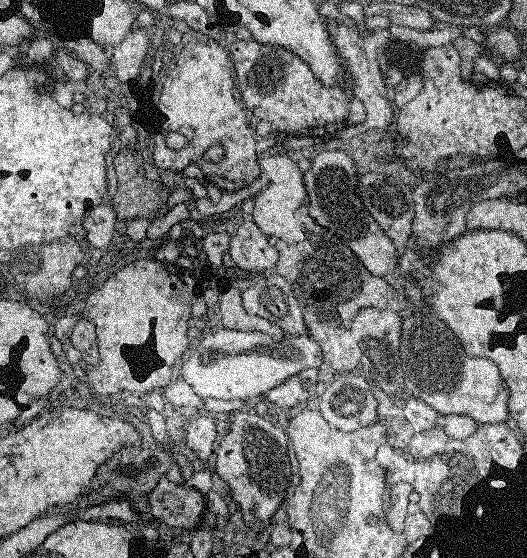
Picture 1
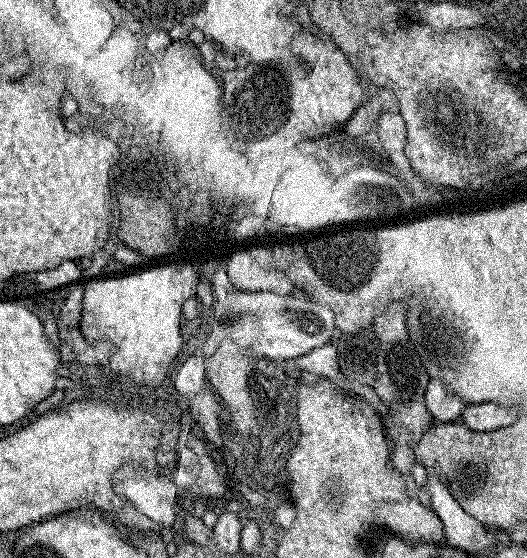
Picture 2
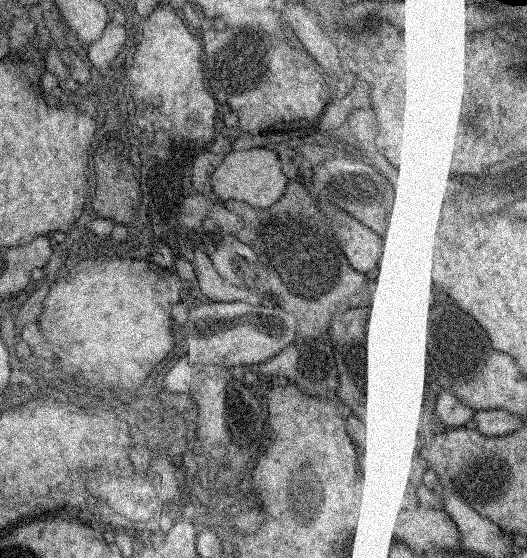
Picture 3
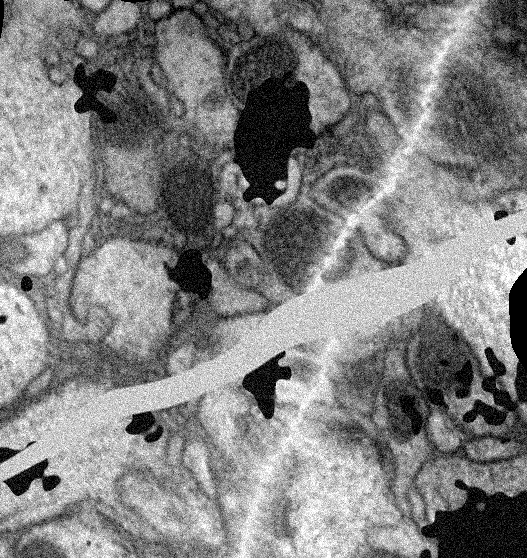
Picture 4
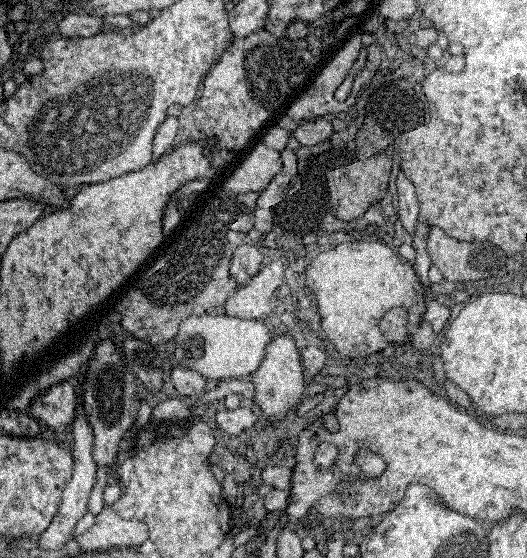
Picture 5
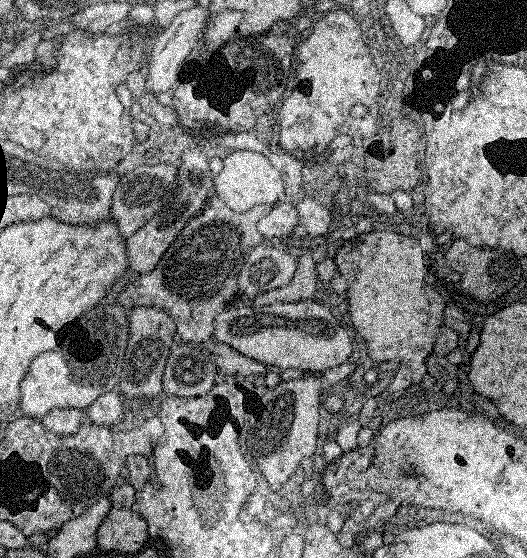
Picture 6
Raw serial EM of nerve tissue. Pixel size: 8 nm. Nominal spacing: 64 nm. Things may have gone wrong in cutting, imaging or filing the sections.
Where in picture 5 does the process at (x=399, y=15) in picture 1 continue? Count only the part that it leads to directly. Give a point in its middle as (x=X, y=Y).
(x=73, y=26)

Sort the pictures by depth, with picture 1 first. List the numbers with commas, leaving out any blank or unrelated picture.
1, 6, 3, 2, 4, 5

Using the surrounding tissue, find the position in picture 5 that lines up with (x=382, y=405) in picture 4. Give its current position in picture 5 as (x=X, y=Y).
(x=126, y=388)

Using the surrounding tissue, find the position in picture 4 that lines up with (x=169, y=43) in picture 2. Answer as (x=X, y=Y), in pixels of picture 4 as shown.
(x=171, y=13)

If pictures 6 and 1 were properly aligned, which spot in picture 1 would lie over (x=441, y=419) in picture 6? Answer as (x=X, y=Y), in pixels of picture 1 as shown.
(x=87, y=415)

